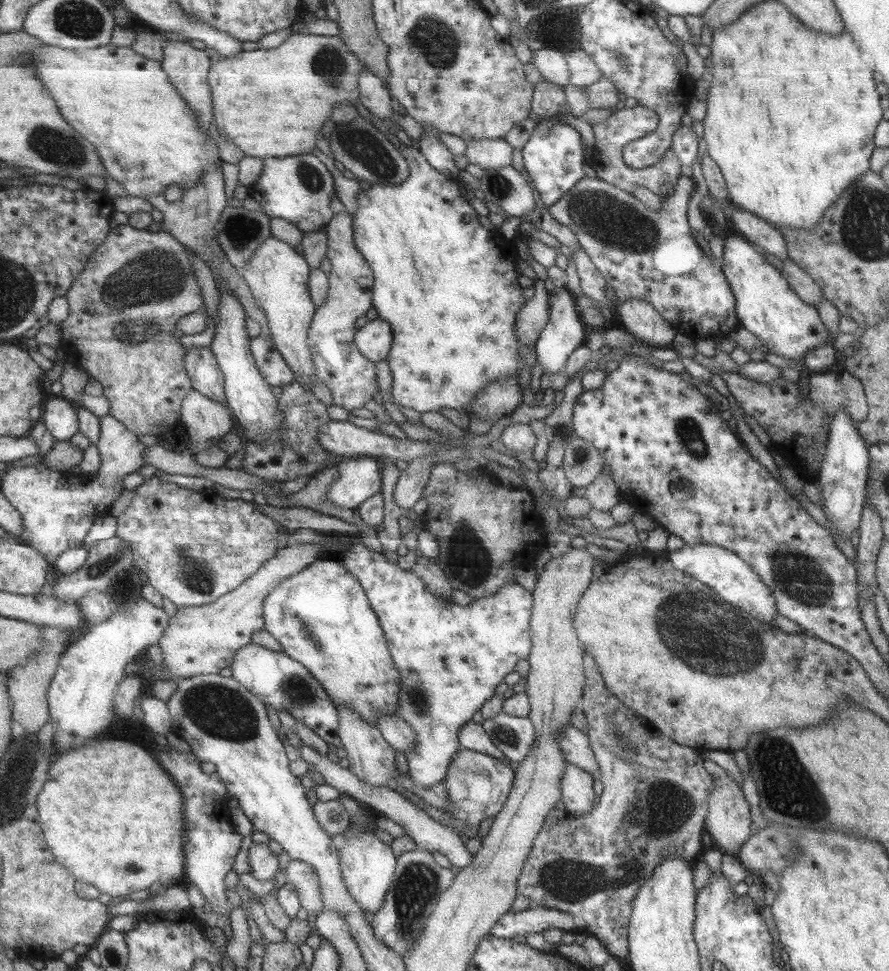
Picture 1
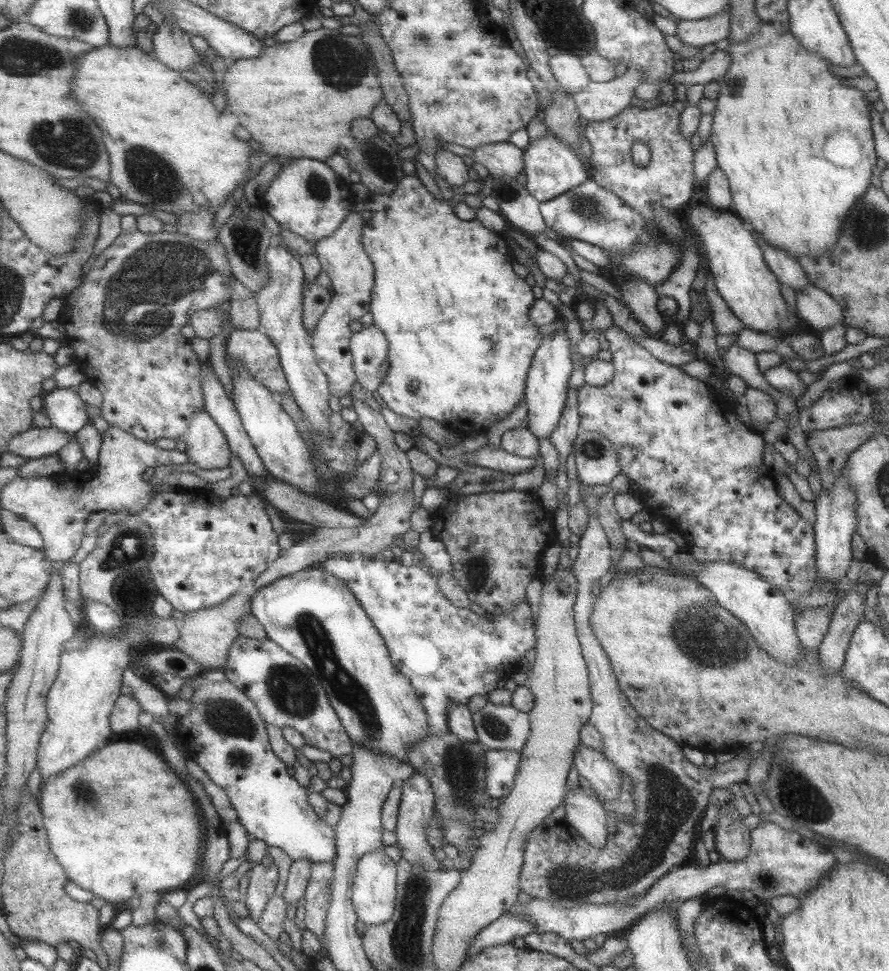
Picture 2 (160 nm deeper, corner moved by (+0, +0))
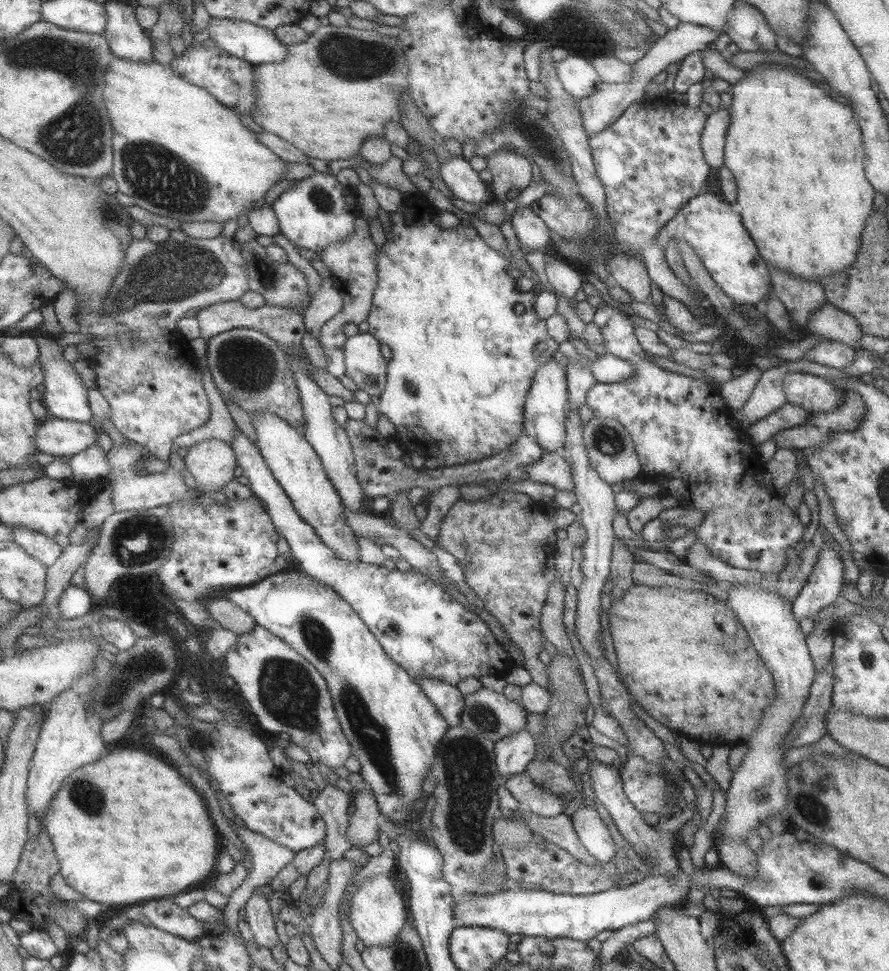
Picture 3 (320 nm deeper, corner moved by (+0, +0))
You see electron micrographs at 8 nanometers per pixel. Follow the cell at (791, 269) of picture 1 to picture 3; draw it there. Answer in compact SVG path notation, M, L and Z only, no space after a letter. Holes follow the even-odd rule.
M825 302L807 321L807 332L819 334L829 341L837 341L857 350L857 343L863 336L857 322L845 312Z

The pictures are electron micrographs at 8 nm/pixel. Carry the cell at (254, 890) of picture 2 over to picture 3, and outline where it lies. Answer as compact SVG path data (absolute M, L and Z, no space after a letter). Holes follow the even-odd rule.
M253 892L243 909L246 912L245 919L253 934L255 946L269 949L275 946L278 941L277 932L275 932L275 924L267 899Z

